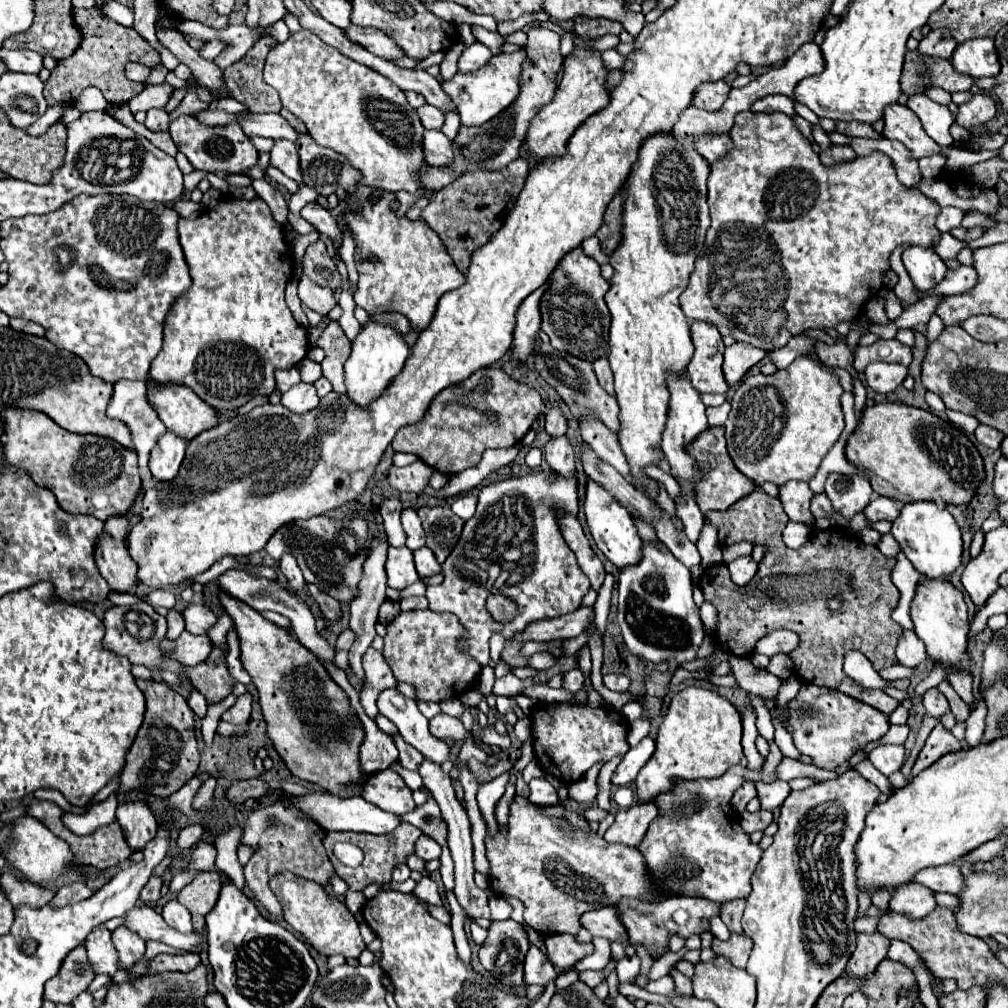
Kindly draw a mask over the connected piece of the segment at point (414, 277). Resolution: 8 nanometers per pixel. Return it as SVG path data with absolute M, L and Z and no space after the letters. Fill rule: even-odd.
M360 186L356 196L364 202L364 208L356 214L346 214L344 218L356 240L354 256L360 278L354 292L354 302L368 314L374 314L370 320L389 324L403 334L407 334L411 328L420 332L430 324L442 294L460 288L466 278L454 266L438 234L434 234L434 230L424 220L398 218L396 212L390 210L390 204L394 202L392 192L384 192L382 200L372 206L368 202L370 192L374 192L374 188Z

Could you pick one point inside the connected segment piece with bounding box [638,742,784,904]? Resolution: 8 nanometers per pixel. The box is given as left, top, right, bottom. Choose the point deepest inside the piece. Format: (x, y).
(718, 858)

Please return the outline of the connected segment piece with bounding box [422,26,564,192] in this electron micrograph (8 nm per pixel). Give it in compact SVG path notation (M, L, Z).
M540 26L540 28L530 28L526 32L526 36L528 36L528 42L524 46L526 62L522 64L522 78L520 78L522 90L520 90L518 98L512 102L510 110L504 110L502 114L498 114L498 118L492 118L490 122L486 122L486 126L460 126L460 132L458 132L456 140L452 142L452 150L456 156L454 166L450 166L450 168L432 168L428 164L424 166L422 182L426 184L428 190L438 192L440 188L454 182L458 178L458 174L462 176L466 172L476 172L476 170L506 168L512 160L518 158L522 140L530 126L530 120L554 96L556 76L562 70L562 62L564 62L564 58L560 54L560 36L556 32Z

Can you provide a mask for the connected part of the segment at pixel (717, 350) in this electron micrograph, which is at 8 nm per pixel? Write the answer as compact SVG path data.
M696 320L692 326L694 356L688 364L688 378L698 392L720 392L728 390L722 374L722 336L714 324Z

